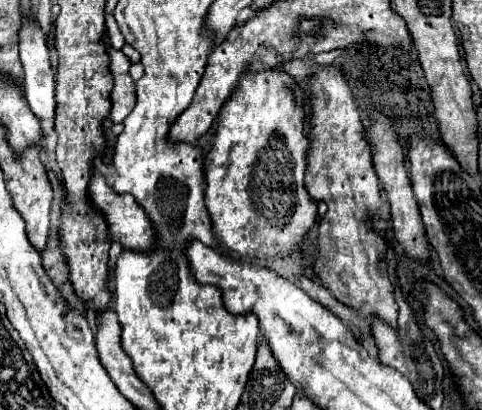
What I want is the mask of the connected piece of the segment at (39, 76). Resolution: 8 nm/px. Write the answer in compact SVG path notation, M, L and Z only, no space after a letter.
M28 16L24 28L20 30L20 60L26 72L24 96L28 106L42 124L52 124L56 102L50 54L42 28Z

